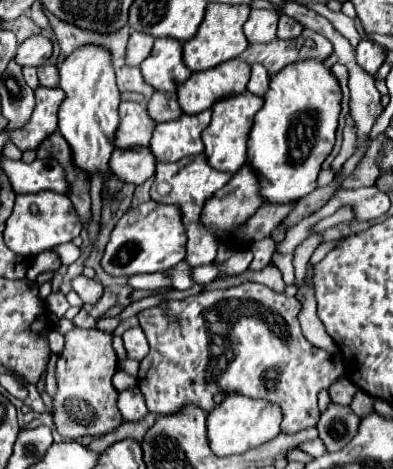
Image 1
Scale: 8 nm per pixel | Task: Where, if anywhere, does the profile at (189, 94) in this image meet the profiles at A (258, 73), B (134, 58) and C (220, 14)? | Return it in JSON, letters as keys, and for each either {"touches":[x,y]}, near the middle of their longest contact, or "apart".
{"A":{"touches":[249,76]},"B":"apart","C":{"touches":[215,66]}}

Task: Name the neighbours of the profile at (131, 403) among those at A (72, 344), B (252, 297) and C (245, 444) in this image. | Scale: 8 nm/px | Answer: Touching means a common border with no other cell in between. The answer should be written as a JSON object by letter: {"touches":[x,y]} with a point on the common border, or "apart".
{"A":{"touches":[118,408]},"B":{"touches":[143,399]},"C":"apart"}

